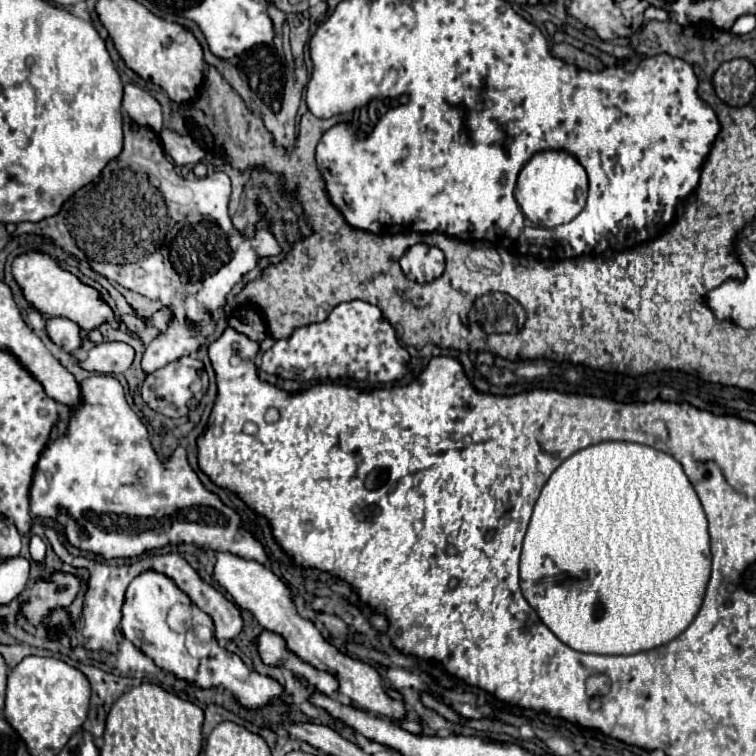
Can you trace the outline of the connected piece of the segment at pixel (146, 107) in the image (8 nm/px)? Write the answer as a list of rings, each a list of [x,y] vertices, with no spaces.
[[[126,84],[124,86],[124,102],[122,108],[128,112],[128,116],[140,124],[140,126],[148,126],[154,132],[162,130],[162,110],[160,104],[142,88],[134,86],[134,84]]]

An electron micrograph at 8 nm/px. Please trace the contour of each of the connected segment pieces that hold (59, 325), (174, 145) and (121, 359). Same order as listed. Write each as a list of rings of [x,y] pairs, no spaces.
[[[46,318],[46,334],[58,348],[62,348],[68,354],[80,350],[86,340],[82,338],[80,326],[68,318]]]
[[[164,128],[159,133],[159,137],[164,146],[164,152],[170,154],[180,166],[190,164],[190,162],[196,164],[204,158],[204,148],[192,136],[178,136],[170,129]]]
[[[102,342],[96,344],[82,360],[82,368],[96,372],[124,372],[134,360],[134,348],[124,342]]]

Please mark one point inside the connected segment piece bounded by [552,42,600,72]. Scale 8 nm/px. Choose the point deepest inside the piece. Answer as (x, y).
(568, 53)

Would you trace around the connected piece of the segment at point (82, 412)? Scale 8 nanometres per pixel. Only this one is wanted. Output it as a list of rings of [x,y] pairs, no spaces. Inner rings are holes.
[[[94,376],[94,378],[86,378],[82,384],[80,384],[80,390],[82,390],[82,404],[72,410],[72,418],[70,418],[70,426],[68,426],[68,432],[66,436],[62,436],[60,440],[56,442],[50,442],[46,446],[46,450],[42,452],[42,458],[38,460],[36,464],[36,472],[34,472],[34,482],[32,482],[32,488],[30,488],[30,510],[36,518],[42,518],[42,520],[54,520],[66,534],[68,542],[80,550],[90,550],[94,554],[100,554],[102,558],[110,560],[110,558],[134,558],[134,556],[140,556],[142,552],[146,550],[154,550],[154,548],[160,548],[164,544],[170,544],[174,540],[180,540],[180,542],[186,542],[186,544],[194,544],[198,548],[204,548],[204,550],[226,550],[226,552],[232,552],[232,554],[238,554],[242,558],[250,558],[250,560],[258,560],[260,564],[270,564],[270,558],[264,550],[264,546],[260,544],[260,540],[242,526],[242,520],[240,520],[240,514],[236,510],[232,510],[230,506],[226,506],[218,494],[210,492],[198,478],[198,474],[192,470],[192,466],[188,464],[188,458],[186,458],[186,450],[184,448],[176,448],[176,452],[172,454],[170,460],[162,462],[156,452],[152,450],[152,444],[148,440],[148,430],[146,426],[142,424],[142,420],[136,416],[136,412],[128,406],[126,398],[124,398],[124,390],[122,390],[122,384],[114,378],[114,376]]]

